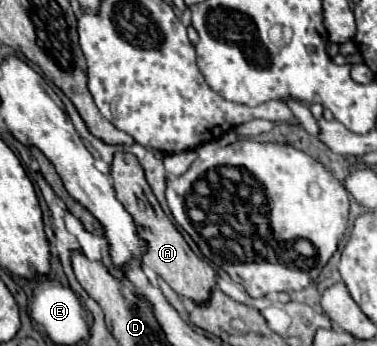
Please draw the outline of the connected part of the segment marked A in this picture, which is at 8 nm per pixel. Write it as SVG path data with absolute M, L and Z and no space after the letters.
M124 152L124 156L114 156L112 166L110 166L110 176L114 180L116 198L122 202L126 212L134 218L136 232L146 242L146 252L142 256L142 264L146 268L152 268L158 276L162 276L178 296L190 298L192 302L206 302L210 290L216 284L216 272L208 262L204 262L190 250L184 236L176 230L176 226L170 222L170 218L162 212L156 196L152 194L146 178L144 178L144 170L142 170L138 158L130 152Z

